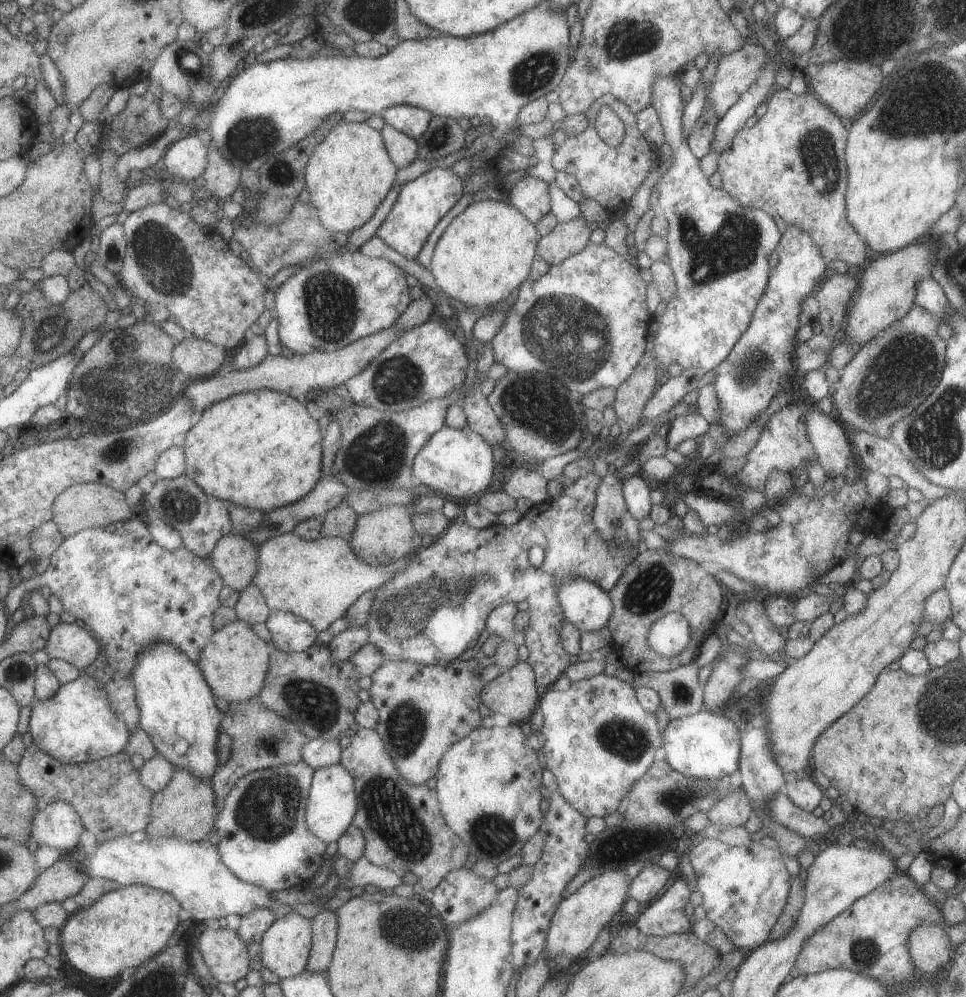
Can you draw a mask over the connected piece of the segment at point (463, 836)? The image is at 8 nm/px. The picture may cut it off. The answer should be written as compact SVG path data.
M510 723L505 728L475 728L447 748L434 775L437 784L433 790L447 827L465 844L468 854L494 867L518 854L540 824L542 770L537 754L528 742L520 730L520 724Z

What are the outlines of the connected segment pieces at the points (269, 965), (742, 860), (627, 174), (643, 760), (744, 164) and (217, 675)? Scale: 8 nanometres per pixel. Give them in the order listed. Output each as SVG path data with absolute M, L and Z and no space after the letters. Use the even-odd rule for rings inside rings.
M294 912L283 916L278 915L273 924L261 936L261 941L258 943L259 948L261 948L262 965L280 980L301 974L307 966L311 947L311 936L310 920Z
M701 838L699 841L689 850L689 859L706 918L731 940L734 949L750 953L768 941L769 932L789 896L790 877L782 854L762 846L758 840L737 847L729 847L719 840Z
M604 95L595 98L586 113L587 128L577 136L566 139L556 145L551 158L551 165L555 171L562 171L577 180L577 185L584 198L593 199L607 212L613 210L625 210L629 200L639 185L647 178L651 168L659 159L657 148L649 145L643 136L639 134L635 126L635 116L625 104L616 100L613 96ZM601 106L609 106L615 112L624 126L624 136L621 144L607 146L595 132L595 118Z
M604 673L571 681L571 686L565 692L553 692L548 688L541 692L538 703L543 713L543 726L539 731L545 737L540 749L545 757L546 769L555 776L557 790L563 800L587 819L604 818L617 811L619 802L628 794L633 783L654 762L655 751L664 745L656 716L641 708L632 686Z
M780 88L769 96L766 112L751 128L735 132L727 150L719 154L716 172L721 176L721 189L733 196L741 206L757 208L771 218L781 218L807 232L825 263L840 260L851 266L861 266L868 250L863 238L853 230L846 216L845 194L847 170L844 149L847 122L823 105L810 91L800 96Z
M235 620L209 636L207 644L199 652L197 664L213 695L227 703L245 702L251 696L259 695L263 688L270 652L268 644L257 637L247 622Z

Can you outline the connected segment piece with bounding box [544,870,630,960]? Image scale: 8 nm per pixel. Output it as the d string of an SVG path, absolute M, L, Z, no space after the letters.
M623 870L608 871L591 878L557 905L551 918L545 940L545 954L548 960L562 954L571 960L579 959L597 939L599 932L607 925L613 915L622 912L628 898L630 879Z

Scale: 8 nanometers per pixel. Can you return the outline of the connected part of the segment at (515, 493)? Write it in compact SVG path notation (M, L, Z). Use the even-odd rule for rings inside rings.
M508 467L501 492L507 494L515 501L526 498L532 505L547 500L546 481L534 471L525 472L525 468Z

